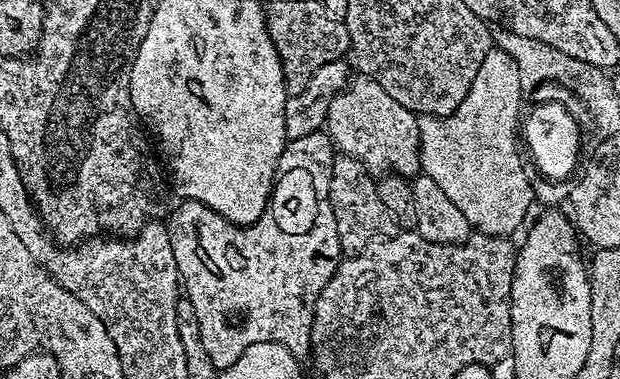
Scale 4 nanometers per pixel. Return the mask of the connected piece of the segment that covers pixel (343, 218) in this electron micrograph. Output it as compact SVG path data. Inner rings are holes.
M337 152L332 158L328 198L330 211L334 211L334 223L338 223L338 243L341 254L360 253L371 245L386 237L395 237L398 232L396 220L386 211L382 199L376 190L377 178L358 159Z

